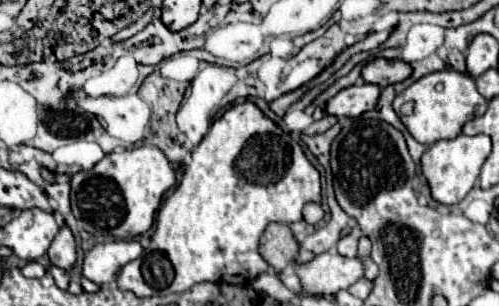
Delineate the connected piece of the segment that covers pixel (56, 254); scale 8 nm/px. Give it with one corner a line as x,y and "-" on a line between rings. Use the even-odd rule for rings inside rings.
62,226
58,236
52,240
52,246
48,250
48,258
52,266
58,266
66,272
70,272
76,264
76,244
74,236
68,226

